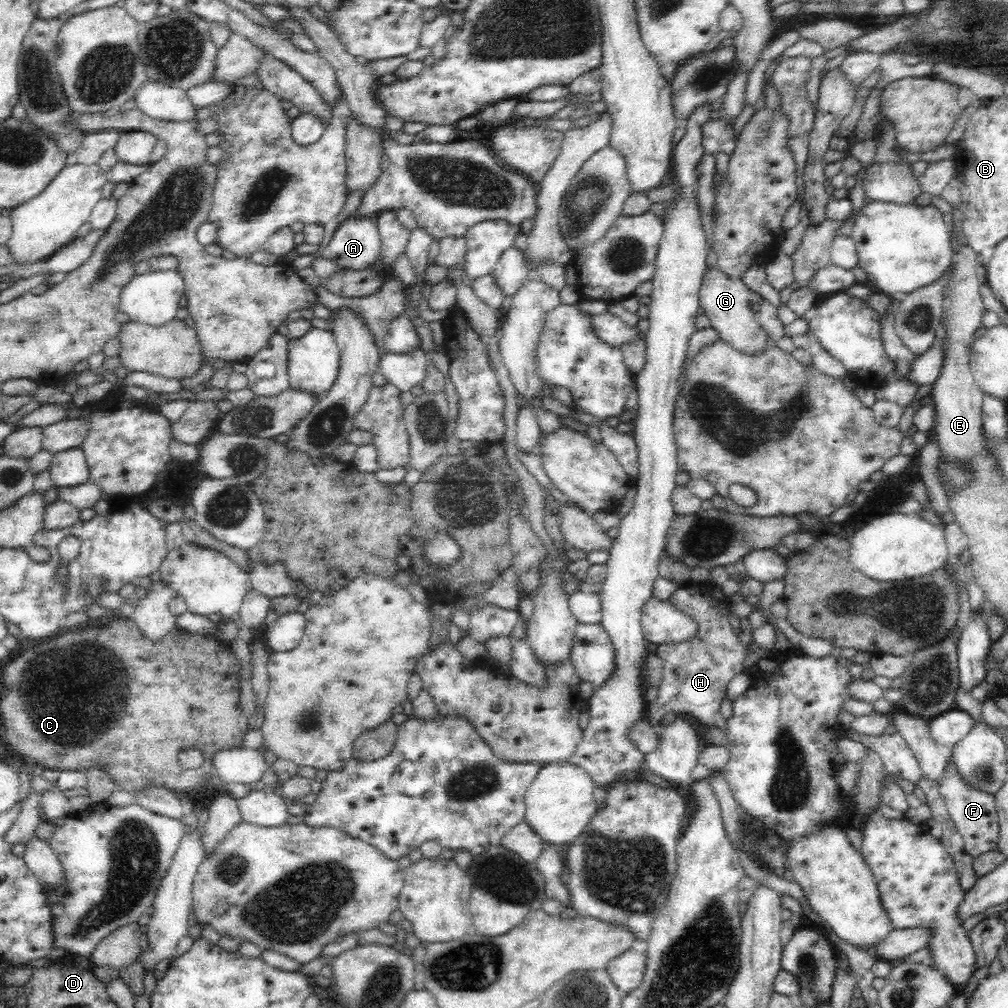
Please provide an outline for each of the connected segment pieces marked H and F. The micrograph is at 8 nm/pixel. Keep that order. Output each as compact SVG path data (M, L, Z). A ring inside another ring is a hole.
M710 584L697 585L693 589L680 585L669 599L670 604L698 621L698 634L686 642L661 646L657 652L664 664L664 677L657 688L655 701L648 703L645 710L646 720L654 727L659 728L659 722L667 712L681 712L692 714L708 727L715 726L726 734L726 719L720 713L726 685L739 674L748 672L745 666L747 648L730 623L729 600L720 587Z
M944 749L947 755L945 769L939 776L936 788L944 800L948 816L952 819L958 834L962 837L966 854L972 857L980 856L985 852L994 850L999 840L999 816L995 804L995 796L982 789L978 789L962 779L954 759L952 749Z

